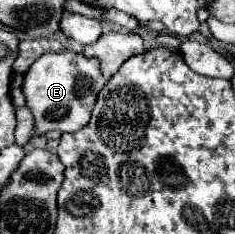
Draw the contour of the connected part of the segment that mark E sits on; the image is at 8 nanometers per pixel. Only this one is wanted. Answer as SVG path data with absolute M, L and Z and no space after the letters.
M70 50L40 56L26 72L22 84L26 104L36 120L36 134L46 134L48 130L80 130L84 124L88 124L96 96L106 82L108 80L102 76L98 58L86 58L84 54Z

